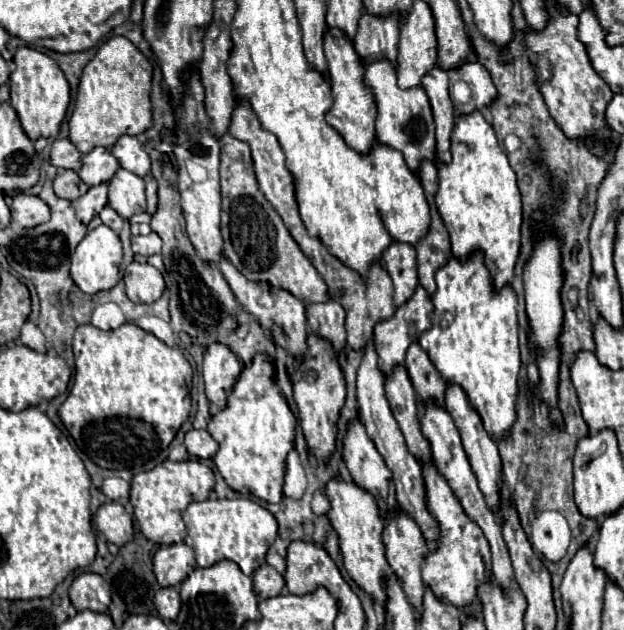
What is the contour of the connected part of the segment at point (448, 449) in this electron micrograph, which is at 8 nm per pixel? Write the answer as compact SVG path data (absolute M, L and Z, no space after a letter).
M427 400L427 402L423 402L423 416L421 416L419 424L421 424L423 436L427 438L427 442L431 446L431 458L433 458L435 466L447 478L447 482L451 484L455 496L461 500L465 512L479 524L479 528L483 530L483 534L485 534L485 538L487 538L487 542L491 546L493 578L503 588L509 588L513 584L513 566L511 566L509 552L507 552L507 546L505 546L505 540L503 540L503 534L501 534L501 524L499 524L497 516L489 510L489 506L485 502L485 496L483 496L483 492L477 486L477 478L475 478L475 474L471 470L471 464L469 464L467 456L465 456L465 450L461 446L461 438L459 438L459 432L455 428L455 422L453 422L451 414L441 404L437 404L435 400Z

